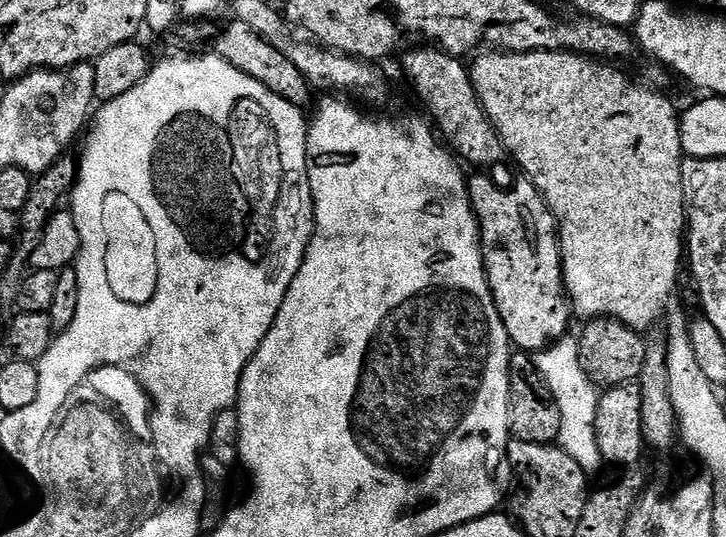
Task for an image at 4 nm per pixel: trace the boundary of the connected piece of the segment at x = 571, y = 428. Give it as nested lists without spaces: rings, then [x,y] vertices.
[[[565,334],[555,344],[548,345],[542,352],[535,353],[536,369],[542,374],[554,402],[558,406],[558,414],[562,414],[562,430],[559,447],[563,448],[582,470],[595,474],[605,463],[598,450],[596,437],[596,415],[600,401],[596,385],[586,378],[586,370],[582,370],[580,361],[580,341],[575,335]]]

